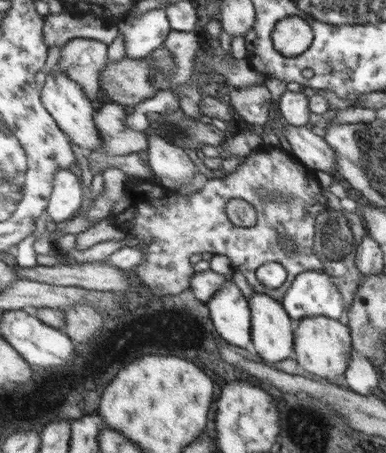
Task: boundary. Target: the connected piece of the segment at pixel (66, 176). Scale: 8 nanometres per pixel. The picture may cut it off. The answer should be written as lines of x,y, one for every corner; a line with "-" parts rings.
74,169
57,170
53,182
53,197
50,198
48,214
55,223
64,222
76,216
77,210
85,203
85,188
81,184
80,175

